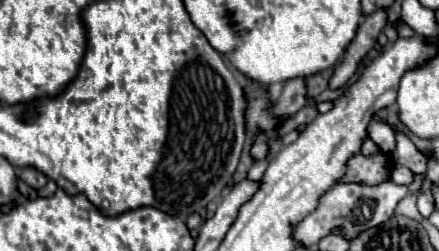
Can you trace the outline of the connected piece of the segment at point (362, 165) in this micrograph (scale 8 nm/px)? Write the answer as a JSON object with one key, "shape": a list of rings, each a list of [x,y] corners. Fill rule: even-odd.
{"shape":[[[357,154],[349,160],[347,172],[341,178],[341,182],[365,182],[365,184],[379,184],[389,178],[387,170],[387,156],[369,156],[365,158],[363,154]]]}

